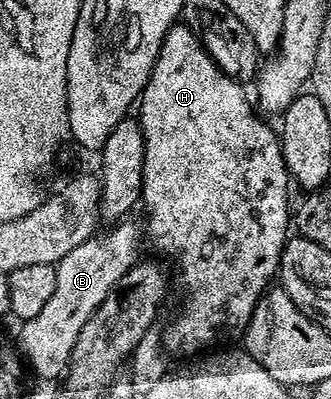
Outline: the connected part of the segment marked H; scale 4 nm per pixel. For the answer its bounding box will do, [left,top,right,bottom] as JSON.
[136,24,292,356]

